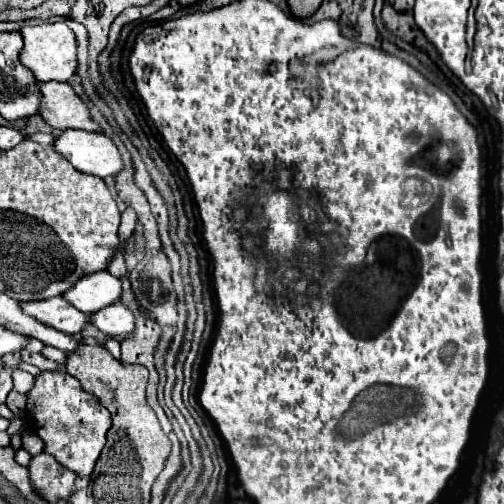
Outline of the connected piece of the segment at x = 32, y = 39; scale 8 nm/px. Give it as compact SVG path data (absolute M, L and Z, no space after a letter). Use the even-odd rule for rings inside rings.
M43 23L37 27L23 27L21 29L25 47L21 53L23 65L27 65L39 81L69 81L71 75L77 71L77 39L75 33L63 23Z

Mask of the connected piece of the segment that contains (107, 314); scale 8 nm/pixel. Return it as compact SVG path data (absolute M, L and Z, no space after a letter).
M121 301L91 315L93 325L107 335L127 335L135 329L135 315Z

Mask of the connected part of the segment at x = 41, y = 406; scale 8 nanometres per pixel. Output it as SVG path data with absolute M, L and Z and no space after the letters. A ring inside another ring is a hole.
M63 369L43 371L35 387L27 393L27 413L33 419L33 431L45 441L45 453L53 455L63 467L75 471L79 477L89 477L93 473L95 461L107 441L111 415L95 395L83 391L79 379Z

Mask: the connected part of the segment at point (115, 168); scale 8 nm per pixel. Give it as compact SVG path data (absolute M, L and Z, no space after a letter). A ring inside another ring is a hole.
M67 129L57 137L53 147L61 155L65 155L75 169L83 173L97 177L115 177L123 171L123 159L119 155L119 149L103 133Z

